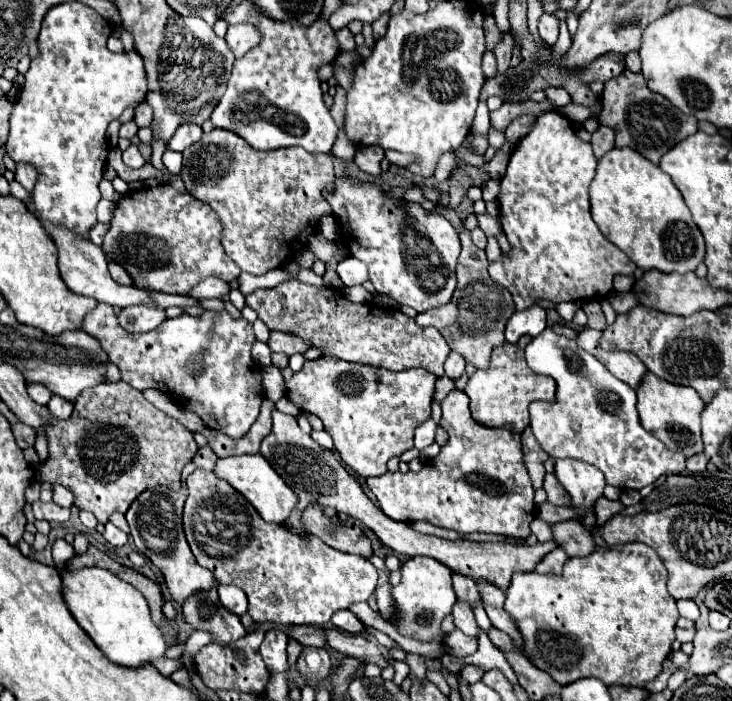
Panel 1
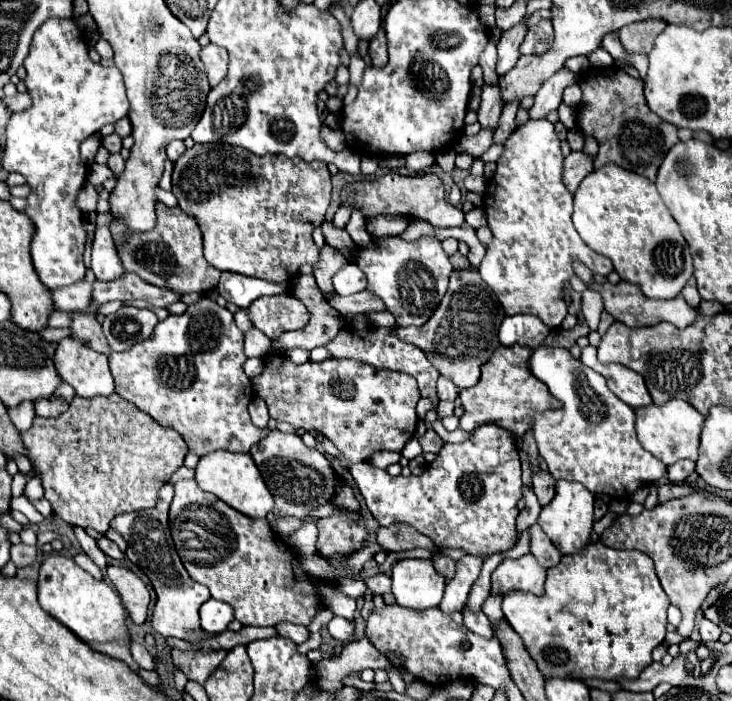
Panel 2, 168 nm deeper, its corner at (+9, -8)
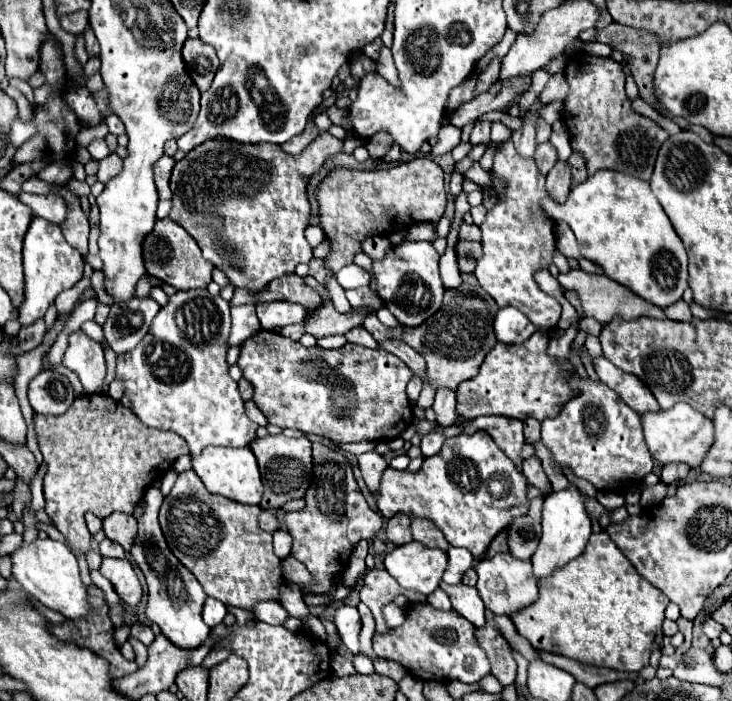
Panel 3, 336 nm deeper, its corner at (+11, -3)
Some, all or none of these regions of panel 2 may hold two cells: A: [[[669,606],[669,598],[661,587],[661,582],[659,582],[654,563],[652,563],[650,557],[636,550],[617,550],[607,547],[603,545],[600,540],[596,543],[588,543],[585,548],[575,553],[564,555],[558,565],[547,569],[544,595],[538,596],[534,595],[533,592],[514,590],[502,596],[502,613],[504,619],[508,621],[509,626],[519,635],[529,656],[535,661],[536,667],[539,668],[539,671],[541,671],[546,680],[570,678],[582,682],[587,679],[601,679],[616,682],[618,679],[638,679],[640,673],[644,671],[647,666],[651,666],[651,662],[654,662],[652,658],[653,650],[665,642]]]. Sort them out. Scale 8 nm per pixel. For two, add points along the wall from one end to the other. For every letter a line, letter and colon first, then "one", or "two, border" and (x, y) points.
A: one

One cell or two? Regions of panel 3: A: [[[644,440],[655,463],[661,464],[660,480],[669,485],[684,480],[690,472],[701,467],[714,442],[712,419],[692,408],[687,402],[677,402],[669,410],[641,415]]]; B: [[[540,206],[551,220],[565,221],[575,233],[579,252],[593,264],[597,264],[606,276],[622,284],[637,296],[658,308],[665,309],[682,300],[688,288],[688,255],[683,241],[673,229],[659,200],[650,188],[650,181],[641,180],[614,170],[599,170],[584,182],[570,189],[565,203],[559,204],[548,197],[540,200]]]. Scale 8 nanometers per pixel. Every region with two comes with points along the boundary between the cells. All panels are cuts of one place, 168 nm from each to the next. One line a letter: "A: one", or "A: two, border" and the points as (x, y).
A: two, border (663, 465), (671, 462), (682, 462), (691, 470)
B: one

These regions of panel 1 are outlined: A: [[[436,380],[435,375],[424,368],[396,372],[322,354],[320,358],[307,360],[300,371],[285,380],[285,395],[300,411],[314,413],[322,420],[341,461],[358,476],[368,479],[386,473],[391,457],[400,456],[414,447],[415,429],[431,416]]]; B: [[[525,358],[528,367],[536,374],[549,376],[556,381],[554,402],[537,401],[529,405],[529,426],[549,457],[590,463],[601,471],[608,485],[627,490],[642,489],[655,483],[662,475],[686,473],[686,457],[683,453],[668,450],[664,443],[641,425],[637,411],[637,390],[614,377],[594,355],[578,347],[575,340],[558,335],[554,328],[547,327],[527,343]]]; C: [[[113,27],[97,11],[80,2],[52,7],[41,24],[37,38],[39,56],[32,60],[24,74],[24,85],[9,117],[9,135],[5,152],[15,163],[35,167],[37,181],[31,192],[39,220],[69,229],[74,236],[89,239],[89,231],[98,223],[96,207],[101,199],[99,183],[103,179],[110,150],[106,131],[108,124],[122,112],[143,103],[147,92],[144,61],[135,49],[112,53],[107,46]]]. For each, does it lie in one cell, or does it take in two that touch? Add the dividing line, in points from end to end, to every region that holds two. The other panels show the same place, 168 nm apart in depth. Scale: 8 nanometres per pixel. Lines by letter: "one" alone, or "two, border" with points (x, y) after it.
A: one
B: one
C: one

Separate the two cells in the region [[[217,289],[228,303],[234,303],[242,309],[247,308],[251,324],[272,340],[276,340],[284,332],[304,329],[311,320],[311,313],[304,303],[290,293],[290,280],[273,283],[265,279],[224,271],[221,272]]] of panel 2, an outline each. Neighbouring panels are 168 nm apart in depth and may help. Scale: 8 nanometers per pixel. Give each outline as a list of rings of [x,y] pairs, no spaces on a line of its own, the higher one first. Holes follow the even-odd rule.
[[[224,271],[221,272],[217,289],[228,303],[234,303],[239,308],[245,309],[259,297],[290,292],[290,280],[273,283],[265,279]]]
[[[293,293],[259,297],[247,308],[251,324],[276,340],[288,331],[304,329],[311,320],[311,313]]]

